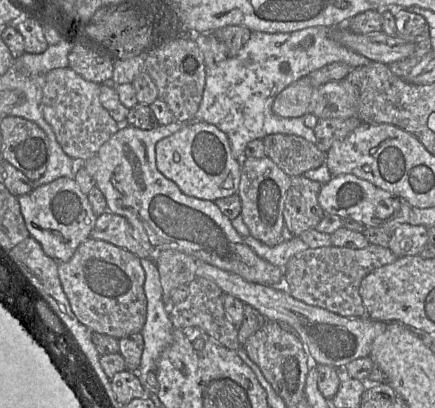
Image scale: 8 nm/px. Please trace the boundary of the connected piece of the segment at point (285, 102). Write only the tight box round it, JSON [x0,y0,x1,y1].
[272,76,314,118]

